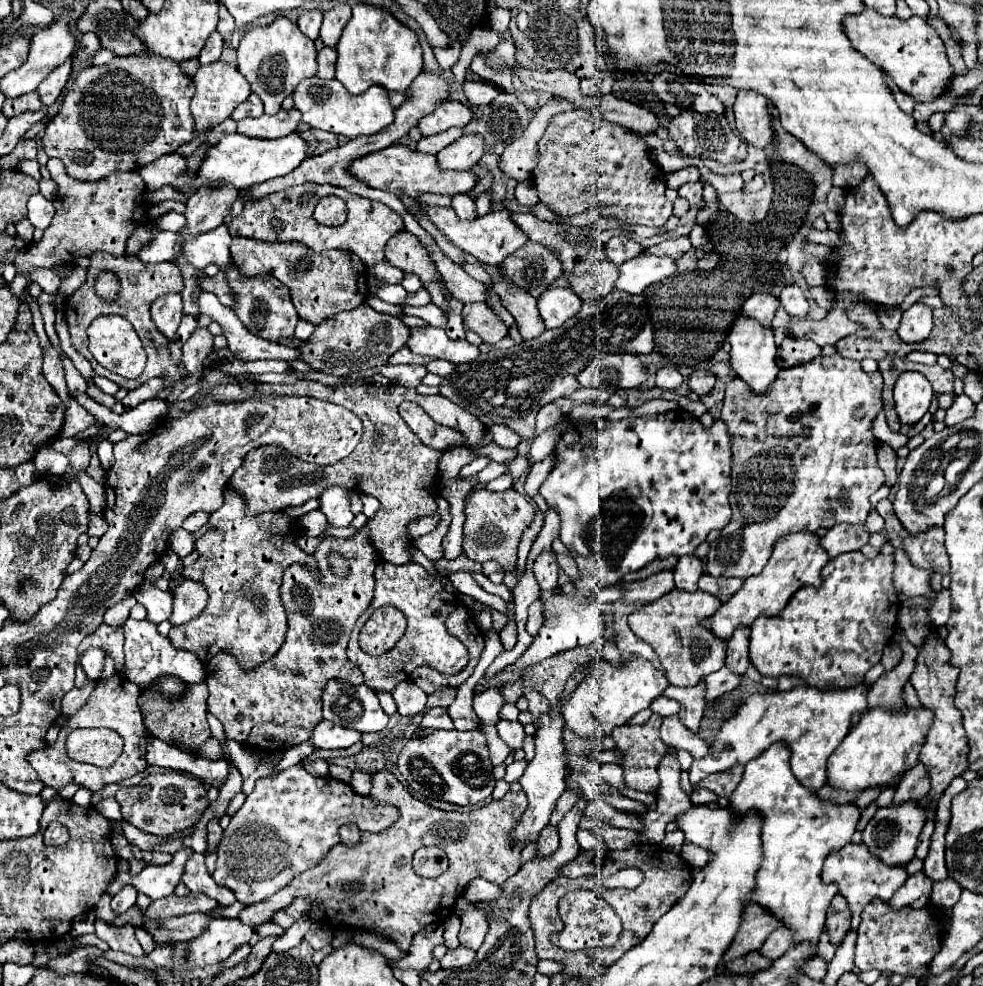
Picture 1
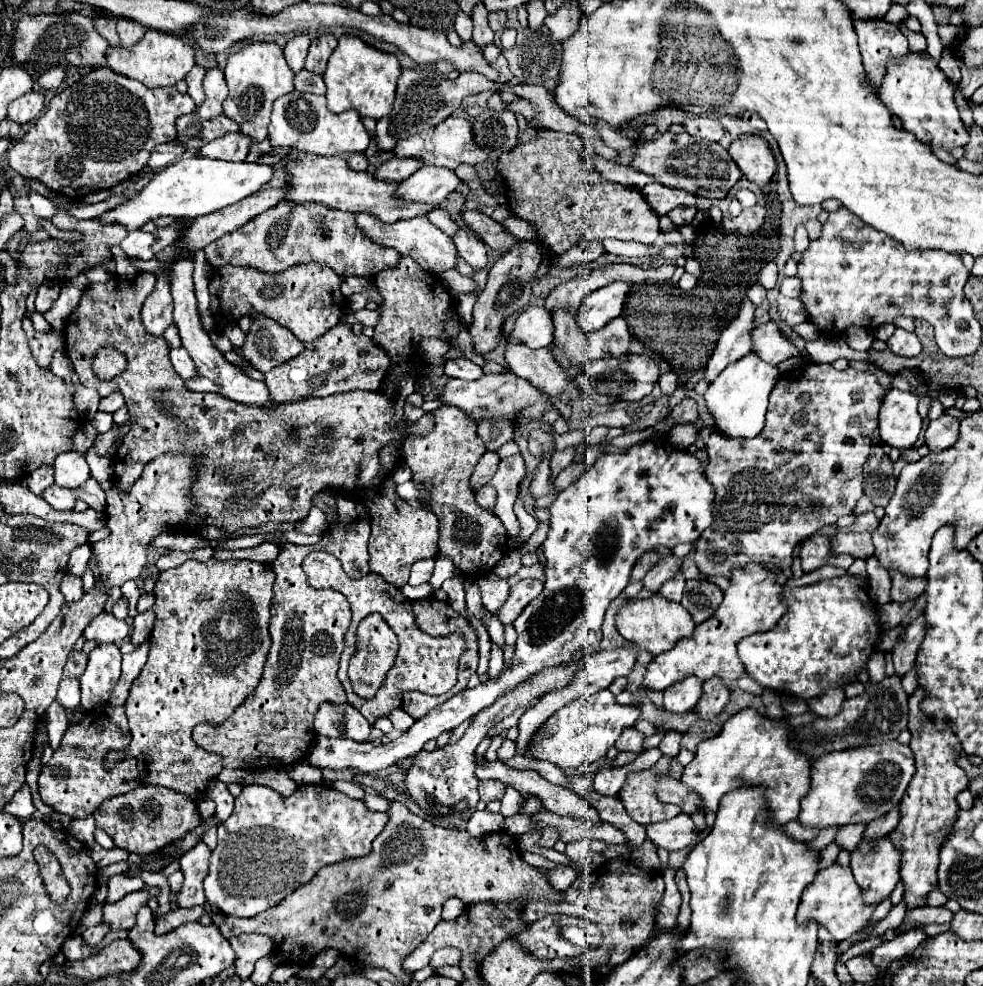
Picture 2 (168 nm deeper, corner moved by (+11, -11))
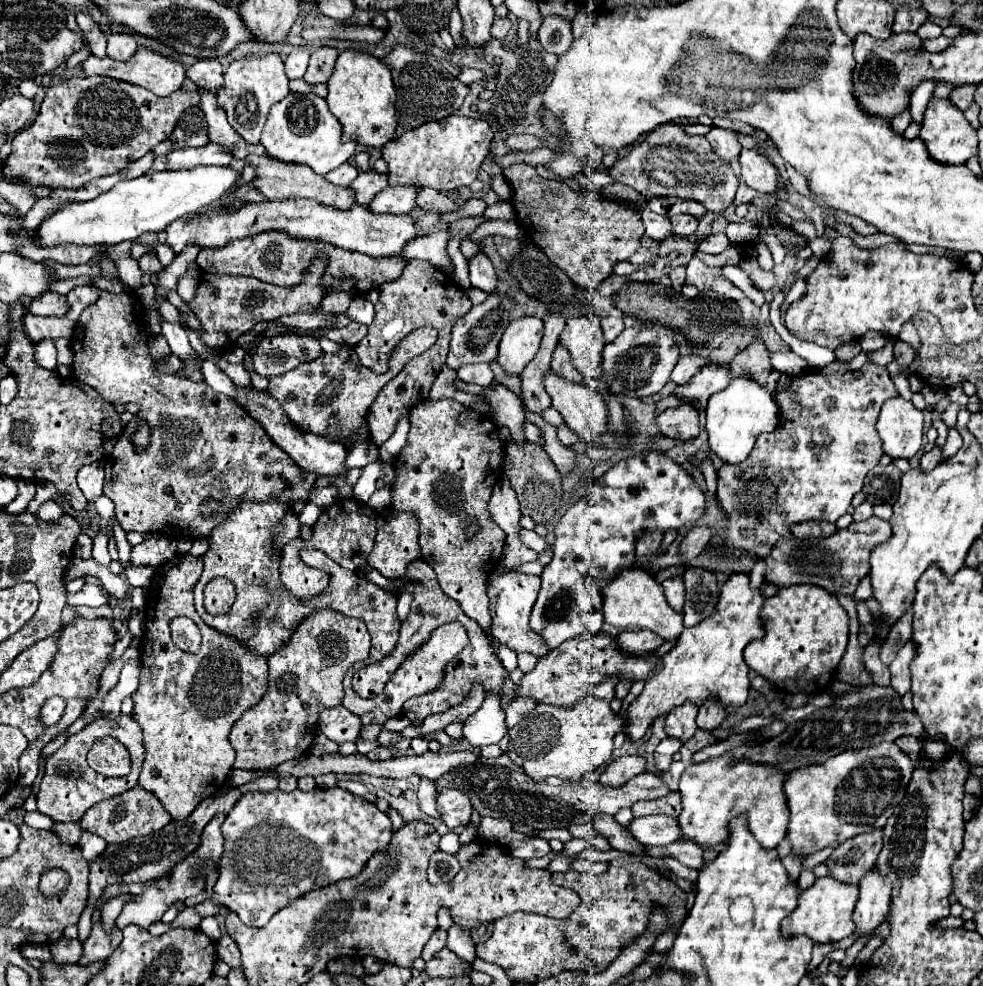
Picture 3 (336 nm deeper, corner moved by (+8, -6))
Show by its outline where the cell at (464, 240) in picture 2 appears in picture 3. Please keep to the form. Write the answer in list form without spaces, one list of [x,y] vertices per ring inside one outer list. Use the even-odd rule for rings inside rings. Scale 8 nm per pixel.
[[[479,253],[477,257],[471,259],[469,279],[471,279],[471,287],[475,287],[475,289],[481,289],[485,293],[495,293],[497,291],[497,275],[495,275],[493,263],[483,253]]]

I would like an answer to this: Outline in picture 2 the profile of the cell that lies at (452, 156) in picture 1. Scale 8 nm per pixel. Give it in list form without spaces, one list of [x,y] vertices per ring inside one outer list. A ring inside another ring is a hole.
[[[422,166],[410,178],[406,178],[398,194],[404,200],[412,202],[426,202],[426,204],[440,204],[452,194],[462,180],[454,174],[454,170],[444,166]]]

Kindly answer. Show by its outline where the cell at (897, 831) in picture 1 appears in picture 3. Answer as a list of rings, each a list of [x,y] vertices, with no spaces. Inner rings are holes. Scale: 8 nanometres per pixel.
[[[873,869],[867,877],[859,883],[859,901],[855,905],[853,921],[855,933],[859,937],[875,933],[875,929],[885,921],[889,901],[891,901],[891,883],[879,877],[879,871]]]

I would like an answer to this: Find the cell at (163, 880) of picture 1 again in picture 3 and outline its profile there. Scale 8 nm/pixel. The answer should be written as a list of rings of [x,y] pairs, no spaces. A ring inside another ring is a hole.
[[[101,921],[93,925],[91,937],[85,941],[83,945],[83,955],[79,959],[79,965],[91,965],[95,961],[105,961],[115,947],[121,943],[121,931],[113,931],[113,933],[105,933]]]

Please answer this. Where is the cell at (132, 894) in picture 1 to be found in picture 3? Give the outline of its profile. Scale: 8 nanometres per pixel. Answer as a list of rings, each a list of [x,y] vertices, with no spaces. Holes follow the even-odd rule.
[[[59,939],[55,943],[49,945],[49,951],[51,951],[51,959],[59,965],[63,963],[77,963],[79,957],[81,957],[81,943],[75,941],[75,939]]]

